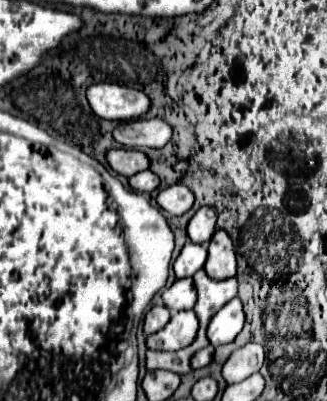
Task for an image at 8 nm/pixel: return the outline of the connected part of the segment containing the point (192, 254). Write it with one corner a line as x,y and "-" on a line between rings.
187,241
185,247
181,249
179,257
173,263
173,271
179,279
191,277
191,275
195,275
195,271
199,271
205,265
205,261
207,261
205,245
195,245
195,243

